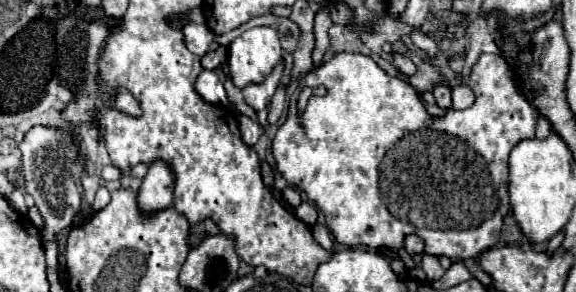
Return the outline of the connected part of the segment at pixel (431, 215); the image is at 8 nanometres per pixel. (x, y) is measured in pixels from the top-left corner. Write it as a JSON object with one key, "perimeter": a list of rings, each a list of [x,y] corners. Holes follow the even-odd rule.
{"perimeter":[[[337,53],[333,55],[329,61],[321,63],[319,67],[315,67],[313,71],[309,71],[301,81],[299,81],[299,87],[295,89],[295,93],[291,95],[291,101],[289,101],[289,113],[287,113],[287,119],[285,123],[277,129],[277,135],[273,139],[273,155],[275,155],[275,161],[277,161],[277,169],[279,173],[287,179],[287,183],[295,185],[297,189],[305,191],[309,201],[315,201],[315,205],[319,207],[319,211],[325,215],[327,219],[327,227],[331,229],[331,233],[335,235],[335,241],[337,243],[343,243],[343,245],[349,245],[349,247],[357,247],[357,245],[367,245],[367,247],[373,247],[373,249],[379,249],[379,247],[387,247],[387,249],[393,249],[393,251],[399,251],[403,247],[403,239],[407,235],[419,235],[423,241],[425,241],[425,253],[429,255],[445,255],[449,257],[451,261],[465,261],[469,257],[475,257],[479,255],[481,251],[489,249],[489,247],[495,247],[499,241],[501,241],[501,229],[503,229],[503,221],[505,217],[511,213],[511,203],[509,203],[509,191],[507,191],[507,185],[509,185],[509,167],[507,167],[507,159],[509,159],[509,153],[511,149],[523,141],[523,139],[529,139],[529,137],[535,137],[535,125],[537,125],[537,117],[539,113],[535,111],[535,107],[519,93],[517,85],[515,85],[515,79],[513,79],[513,73],[507,65],[507,61],[501,57],[501,55],[481,55],[477,59],[477,63],[473,65],[471,69],[471,75],[469,79],[465,81],[465,85],[469,85],[475,93],[475,103],[469,107],[469,109],[463,109],[463,111],[457,111],[457,109],[449,109],[443,117],[431,117],[423,103],[419,101],[419,95],[417,91],[405,81],[405,79],[399,79],[399,77],[391,77],[387,75],[371,57],[367,55],[359,55],[359,53]],[[317,85],[323,85],[327,89],[327,95],[325,97],[311,97],[309,105],[305,111],[297,111],[297,97],[301,93],[303,87],[317,87]],[[391,149],[397,149],[399,153],[399,165],[381,165],[381,161],[387,157],[387,151]]]}

